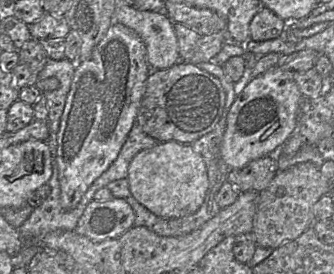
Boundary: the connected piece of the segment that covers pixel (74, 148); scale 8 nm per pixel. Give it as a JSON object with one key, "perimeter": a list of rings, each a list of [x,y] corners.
{"perimeter":[[[113,23],[91,55],[77,64],[57,133],[55,161],[64,209],[76,207],[90,185],[117,158],[136,123],[151,71],[144,42],[121,23]]]}

